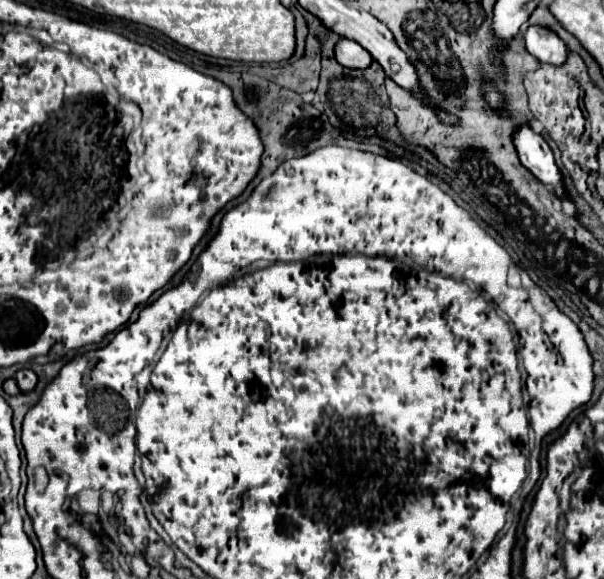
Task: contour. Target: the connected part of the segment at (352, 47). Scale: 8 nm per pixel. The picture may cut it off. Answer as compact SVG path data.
M339 38L337 40L335 58L345 68L365 68L373 62L371 54L361 44L357 44L355 40L349 40L349 38Z

